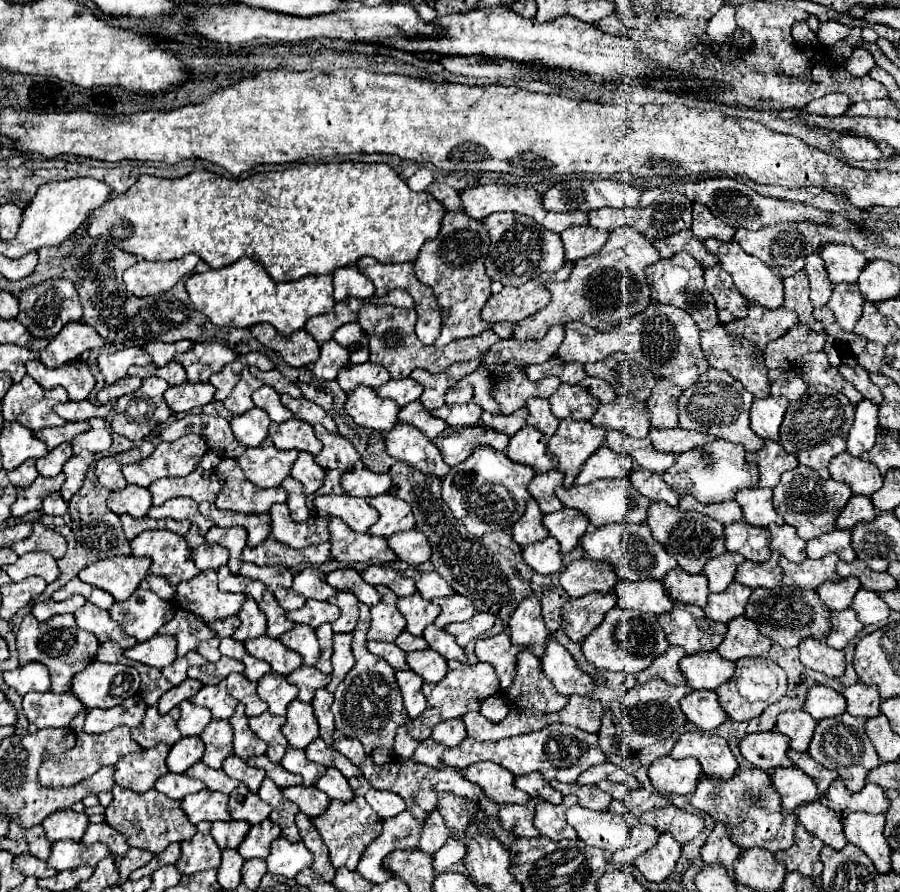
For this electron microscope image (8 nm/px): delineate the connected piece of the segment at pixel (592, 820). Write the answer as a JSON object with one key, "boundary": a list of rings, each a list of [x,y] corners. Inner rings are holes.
{"boundary":[[[576,805],[566,811],[566,821],[576,829],[582,841],[610,853],[624,849],[630,835],[624,817],[610,811],[588,811]]]}

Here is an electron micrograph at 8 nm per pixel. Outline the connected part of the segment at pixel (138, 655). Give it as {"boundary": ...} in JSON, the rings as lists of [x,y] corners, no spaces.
{"boundary":[[[154,635],[144,643],[136,643],[132,649],[124,651],[124,657],[140,661],[144,665],[164,669],[176,659],[176,639]]]}

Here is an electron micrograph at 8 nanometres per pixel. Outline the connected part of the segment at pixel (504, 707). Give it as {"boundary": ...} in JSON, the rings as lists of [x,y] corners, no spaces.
{"boundary":[[[496,693],[480,707],[480,713],[486,715],[486,719],[490,719],[490,721],[502,721],[506,717],[508,709],[510,707],[508,707],[506,693]]]}

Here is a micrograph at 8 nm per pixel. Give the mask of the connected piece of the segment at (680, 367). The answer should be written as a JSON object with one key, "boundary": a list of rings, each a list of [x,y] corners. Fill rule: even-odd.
{"boundary":[[[652,303],[640,315],[632,317],[630,321],[624,319],[616,329],[606,333],[590,329],[580,321],[566,323],[564,331],[564,341],[558,347],[556,355],[566,363],[596,363],[600,359],[604,361],[616,351],[622,351],[626,355],[642,359],[646,363],[646,369],[652,371],[658,379],[666,379],[680,389],[688,389],[708,369],[708,361],[704,359],[704,353],[700,349],[700,329],[684,309],[674,305]]]}

